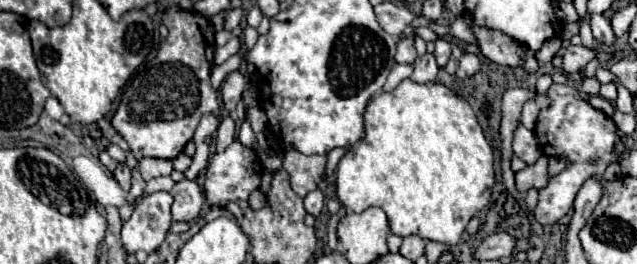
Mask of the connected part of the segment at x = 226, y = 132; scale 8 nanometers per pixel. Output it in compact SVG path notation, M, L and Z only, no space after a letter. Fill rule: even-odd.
M223 118L215 136L215 152L223 152L235 140L235 122L233 118Z

